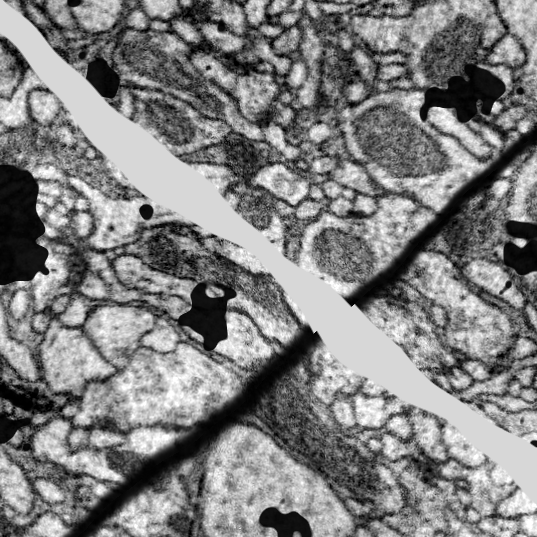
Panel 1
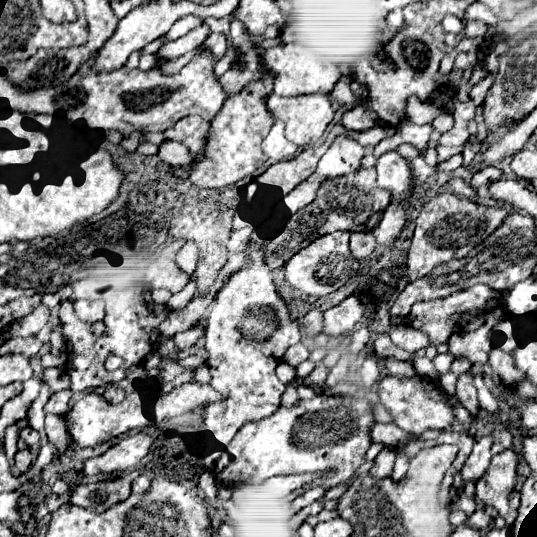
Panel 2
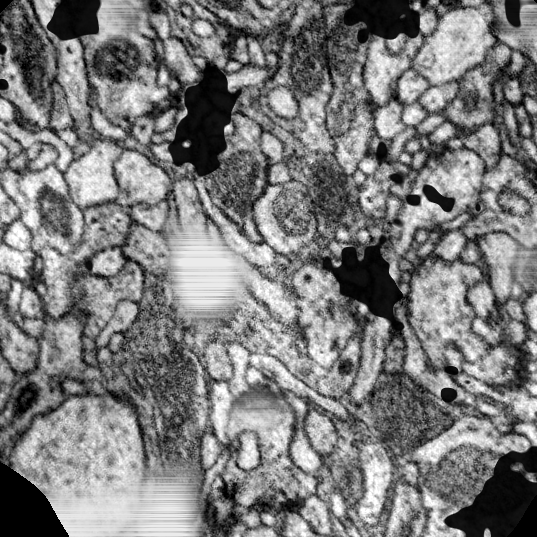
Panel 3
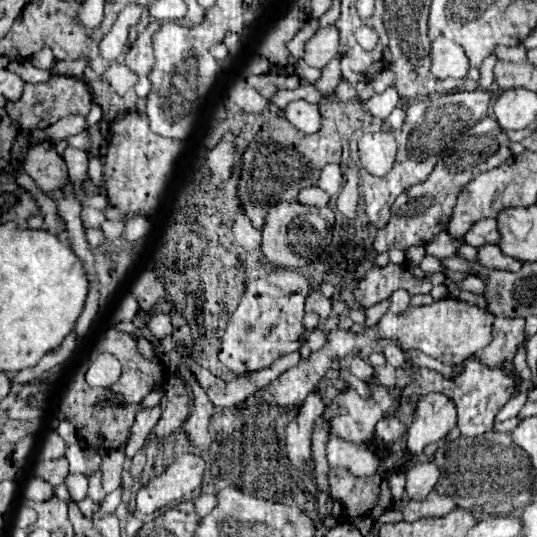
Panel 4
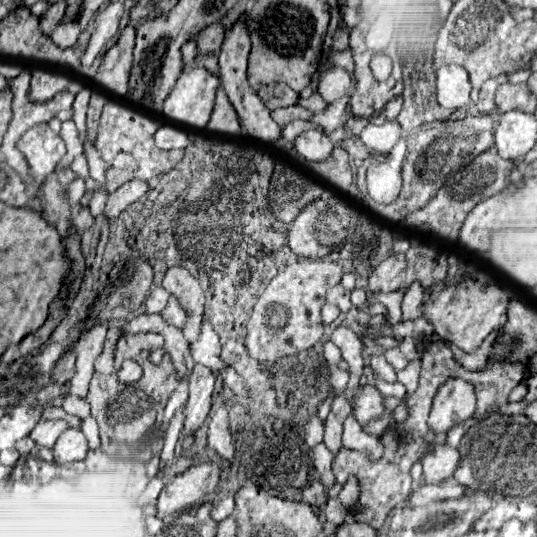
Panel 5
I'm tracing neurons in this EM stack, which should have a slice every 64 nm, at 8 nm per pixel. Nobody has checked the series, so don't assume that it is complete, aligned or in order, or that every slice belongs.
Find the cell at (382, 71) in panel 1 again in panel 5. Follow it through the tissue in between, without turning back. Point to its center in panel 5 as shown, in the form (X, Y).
(455, 403)

